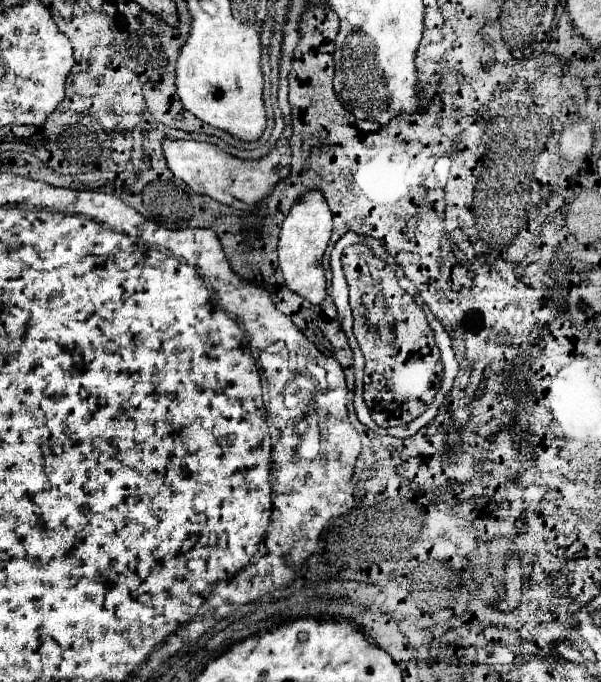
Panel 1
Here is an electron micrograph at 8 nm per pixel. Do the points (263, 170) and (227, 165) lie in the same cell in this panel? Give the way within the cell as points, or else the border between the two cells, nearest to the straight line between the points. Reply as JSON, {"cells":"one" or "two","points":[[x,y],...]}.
{"cells":"one","points":[[246,167]]}

